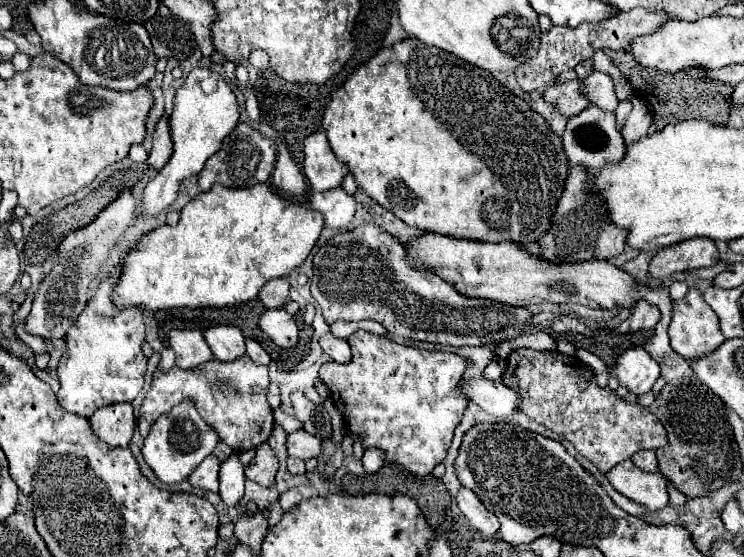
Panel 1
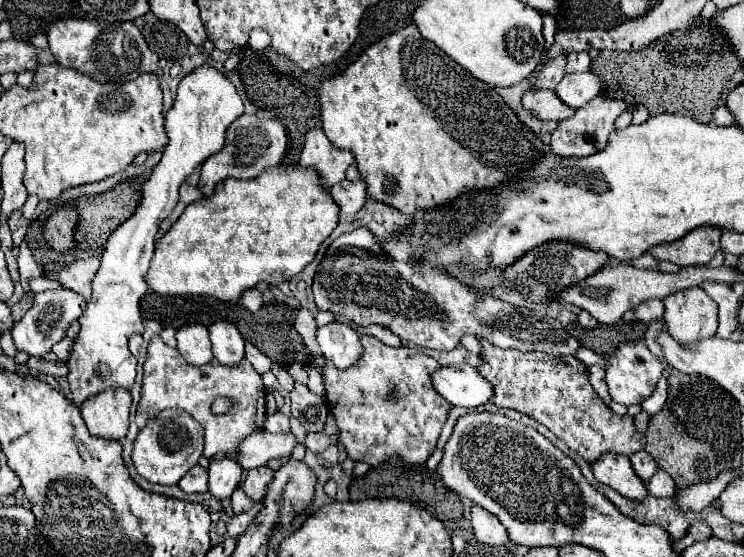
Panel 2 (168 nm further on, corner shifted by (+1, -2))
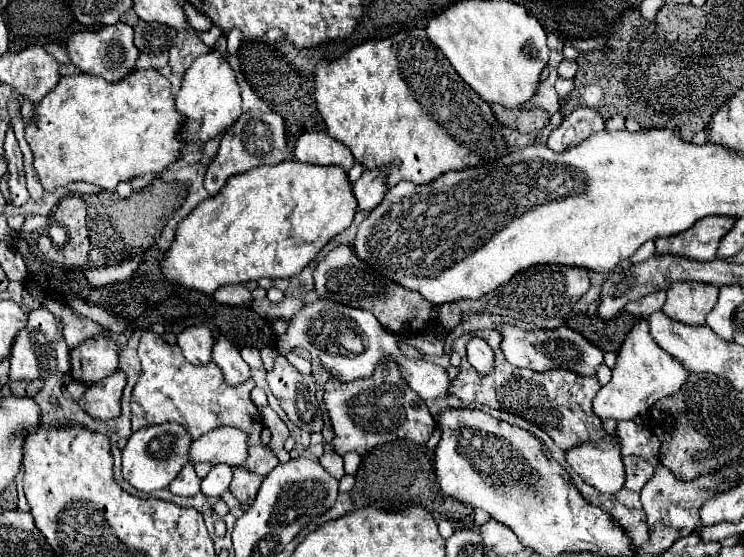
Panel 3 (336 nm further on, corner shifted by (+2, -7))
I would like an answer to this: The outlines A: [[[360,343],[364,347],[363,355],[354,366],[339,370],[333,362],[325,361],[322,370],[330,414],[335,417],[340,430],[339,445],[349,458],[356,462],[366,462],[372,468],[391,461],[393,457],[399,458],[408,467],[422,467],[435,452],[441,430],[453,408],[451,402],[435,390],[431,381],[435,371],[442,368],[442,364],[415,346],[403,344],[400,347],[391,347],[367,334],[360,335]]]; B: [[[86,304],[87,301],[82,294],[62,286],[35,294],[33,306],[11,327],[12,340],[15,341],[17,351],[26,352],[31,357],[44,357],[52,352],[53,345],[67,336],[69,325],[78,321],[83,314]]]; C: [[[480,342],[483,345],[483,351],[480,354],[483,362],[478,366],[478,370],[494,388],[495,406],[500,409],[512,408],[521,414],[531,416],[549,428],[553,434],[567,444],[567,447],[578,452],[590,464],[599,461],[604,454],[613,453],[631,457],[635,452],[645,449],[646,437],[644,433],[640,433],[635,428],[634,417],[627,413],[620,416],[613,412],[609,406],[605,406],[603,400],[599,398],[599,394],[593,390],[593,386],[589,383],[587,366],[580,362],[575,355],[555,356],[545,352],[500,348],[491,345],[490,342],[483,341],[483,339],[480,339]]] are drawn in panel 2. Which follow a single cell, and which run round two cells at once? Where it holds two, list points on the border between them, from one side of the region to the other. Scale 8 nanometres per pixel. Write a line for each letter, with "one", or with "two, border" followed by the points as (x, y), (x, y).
A: one
B: one
C: one

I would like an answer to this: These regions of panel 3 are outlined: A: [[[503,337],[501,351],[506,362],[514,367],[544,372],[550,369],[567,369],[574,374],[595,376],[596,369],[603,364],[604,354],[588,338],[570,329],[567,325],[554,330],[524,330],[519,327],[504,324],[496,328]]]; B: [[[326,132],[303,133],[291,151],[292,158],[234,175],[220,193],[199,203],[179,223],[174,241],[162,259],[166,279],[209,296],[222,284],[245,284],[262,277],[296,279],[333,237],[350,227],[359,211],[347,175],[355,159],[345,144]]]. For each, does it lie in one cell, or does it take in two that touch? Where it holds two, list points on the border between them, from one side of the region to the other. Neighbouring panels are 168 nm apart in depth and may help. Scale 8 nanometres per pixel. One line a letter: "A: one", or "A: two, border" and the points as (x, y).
A: one
B: two, border (291, 158), (311, 164), (336, 164), (346, 172)

